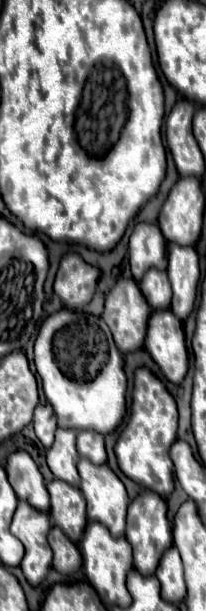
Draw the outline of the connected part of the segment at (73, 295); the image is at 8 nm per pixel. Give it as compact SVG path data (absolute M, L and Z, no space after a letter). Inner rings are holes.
M67 253L61 259L53 289L61 297L65 309L81 311L93 299L99 275L99 269L85 263L77 253Z

